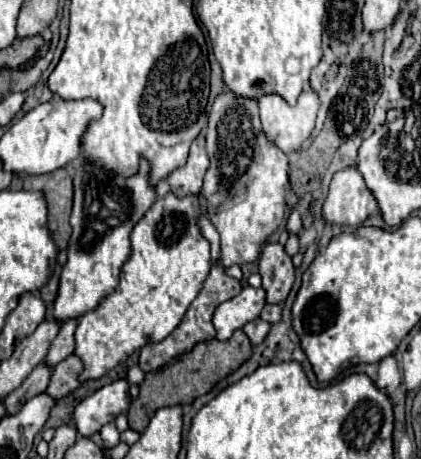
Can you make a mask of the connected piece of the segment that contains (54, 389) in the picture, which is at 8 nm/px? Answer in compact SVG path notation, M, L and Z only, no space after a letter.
M75 355L67 357L65 361L61 361L61 363L53 369L51 381L49 381L45 393L51 395L51 399L55 399L55 403L57 403L57 401L63 399L67 393L71 393L73 389L79 387L77 375L79 375L81 369L83 369L83 363L81 363L79 357L75 357Z

